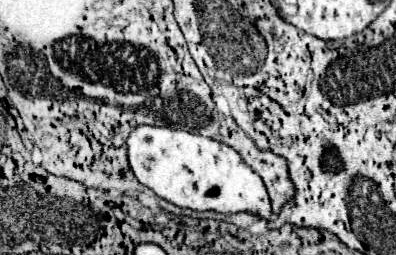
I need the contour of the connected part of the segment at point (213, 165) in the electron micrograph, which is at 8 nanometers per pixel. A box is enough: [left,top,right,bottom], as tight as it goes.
[126,126,272,220]

